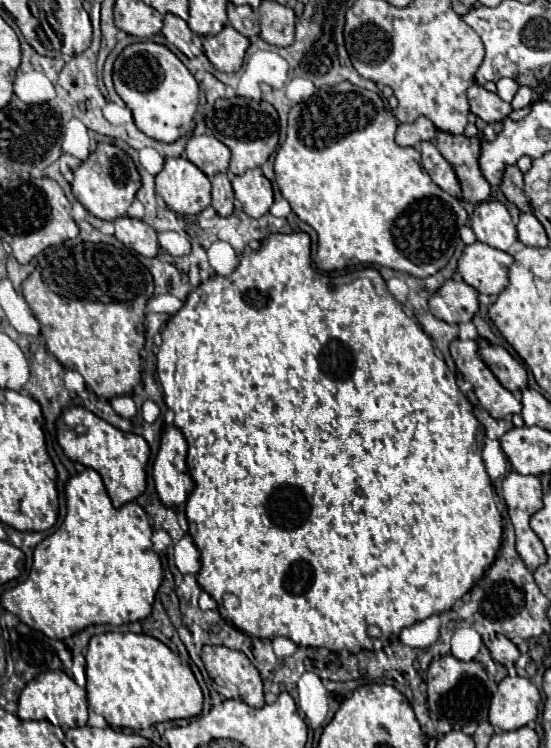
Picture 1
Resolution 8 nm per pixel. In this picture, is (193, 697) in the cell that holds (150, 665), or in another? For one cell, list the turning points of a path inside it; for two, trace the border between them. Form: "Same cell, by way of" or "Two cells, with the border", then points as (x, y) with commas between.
Same cell, by way of (170, 677)

